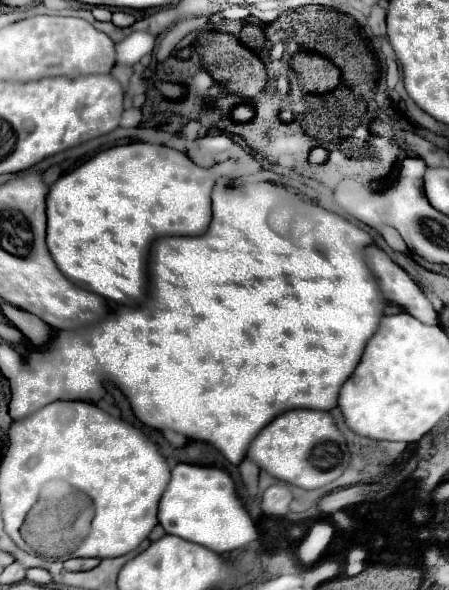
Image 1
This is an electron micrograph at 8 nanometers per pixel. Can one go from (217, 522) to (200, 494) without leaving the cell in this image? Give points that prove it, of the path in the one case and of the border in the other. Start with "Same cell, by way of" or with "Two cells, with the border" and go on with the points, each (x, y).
Same cell, by way of (212, 519)

